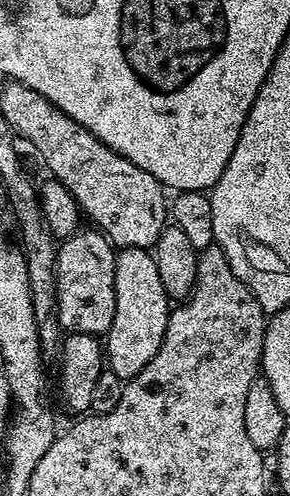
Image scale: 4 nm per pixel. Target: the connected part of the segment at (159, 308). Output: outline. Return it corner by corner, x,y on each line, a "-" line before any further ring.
123,249
115,256
114,286
116,315
109,333
104,337
104,357
109,372
125,383
140,375
156,351
160,351
170,322
172,302
166,296
164,283
160,283
160,271
156,271
153,252
145,249

